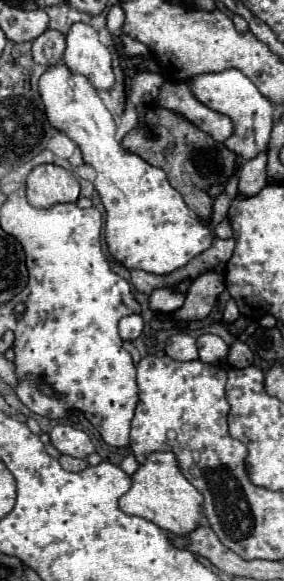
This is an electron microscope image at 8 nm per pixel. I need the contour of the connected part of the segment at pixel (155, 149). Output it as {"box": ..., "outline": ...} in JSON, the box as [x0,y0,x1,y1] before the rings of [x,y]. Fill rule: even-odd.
{"box":[123,108,235,220],"outline":[[[153,108],[145,116],[145,124],[131,130],[123,142],[123,150],[139,154],[147,164],[159,166],[165,170],[167,180],[179,194],[183,194],[183,200],[187,206],[201,218],[207,220],[211,216],[211,204],[213,200],[205,194],[205,190],[213,184],[225,184],[233,172],[235,172],[235,154],[225,148],[225,144],[215,142],[207,132],[199,130],[195,124],[191,124],[181,114],[167,110],[167,108]],[[145,128],[153,130],[153,138],[145,138]]]}

